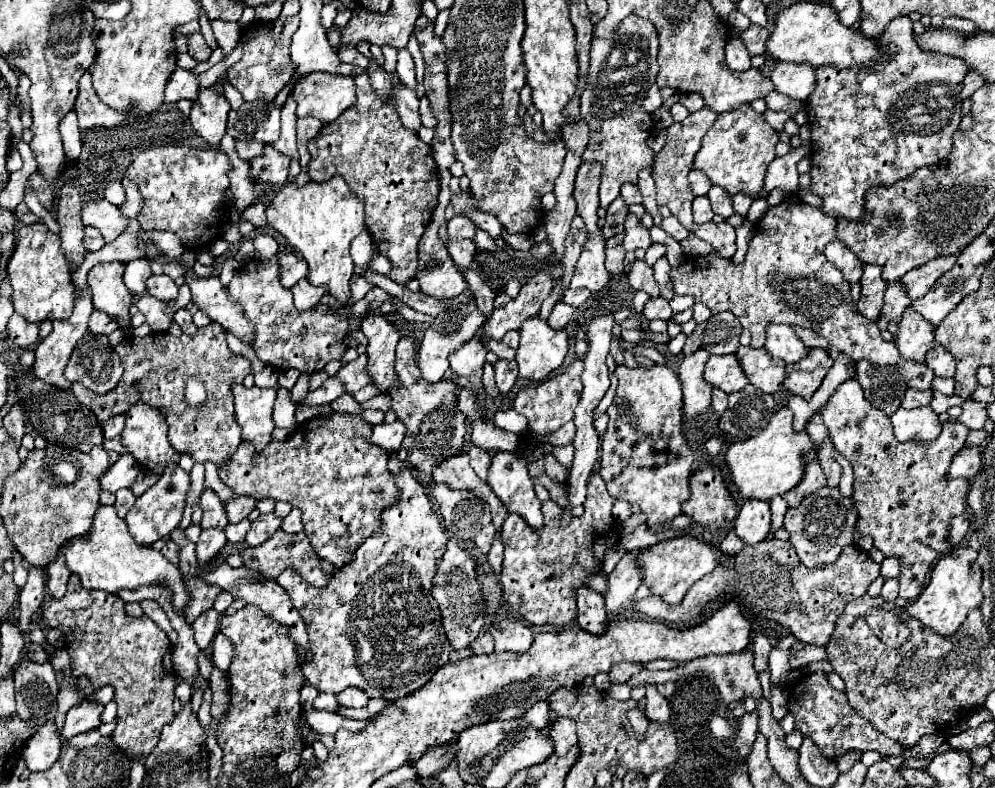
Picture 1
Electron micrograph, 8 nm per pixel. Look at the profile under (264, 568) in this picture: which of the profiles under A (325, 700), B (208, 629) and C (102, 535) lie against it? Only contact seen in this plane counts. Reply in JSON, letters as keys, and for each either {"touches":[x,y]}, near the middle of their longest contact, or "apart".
{"A":"apart","B":"apart","C":"apart"}

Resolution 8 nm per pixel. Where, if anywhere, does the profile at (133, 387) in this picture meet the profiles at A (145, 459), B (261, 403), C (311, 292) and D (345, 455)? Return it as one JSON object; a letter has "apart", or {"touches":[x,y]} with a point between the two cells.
{"A":{"touches":[165,421]},"B":{"touches":[234,413]},"C":"apart","D":{"touches":[231,456]}}

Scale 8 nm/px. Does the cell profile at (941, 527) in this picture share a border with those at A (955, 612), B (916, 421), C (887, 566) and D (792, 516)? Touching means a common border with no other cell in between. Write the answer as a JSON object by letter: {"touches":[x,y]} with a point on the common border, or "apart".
{"A":{"touches":[932,569]},"B":{"touches":[912,441]},"C":{"touches":[898,563]},"D":{"touches":[855,511]}}

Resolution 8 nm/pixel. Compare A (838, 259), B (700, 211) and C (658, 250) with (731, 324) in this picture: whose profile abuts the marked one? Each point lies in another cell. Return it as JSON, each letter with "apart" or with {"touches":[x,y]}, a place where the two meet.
{"A":"apart","B":"apart","C":"apart"}

